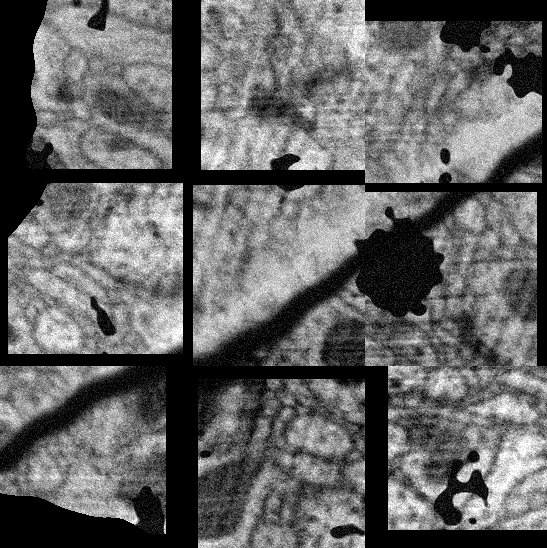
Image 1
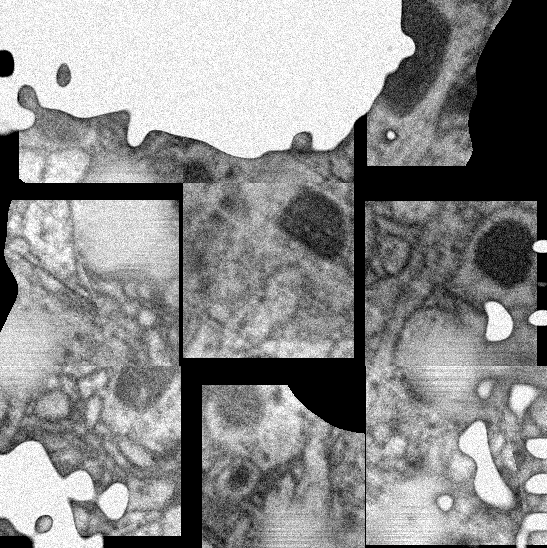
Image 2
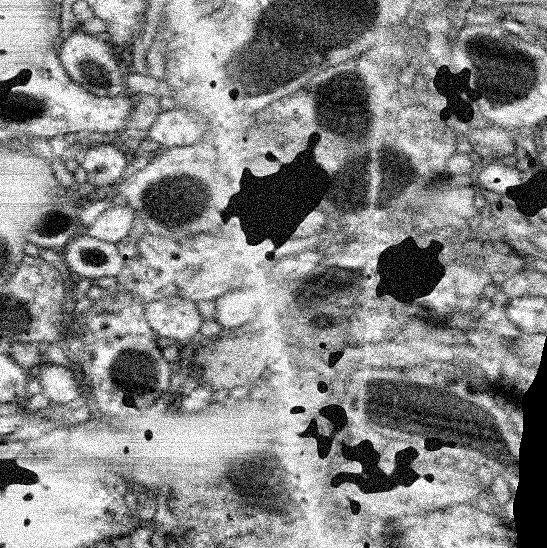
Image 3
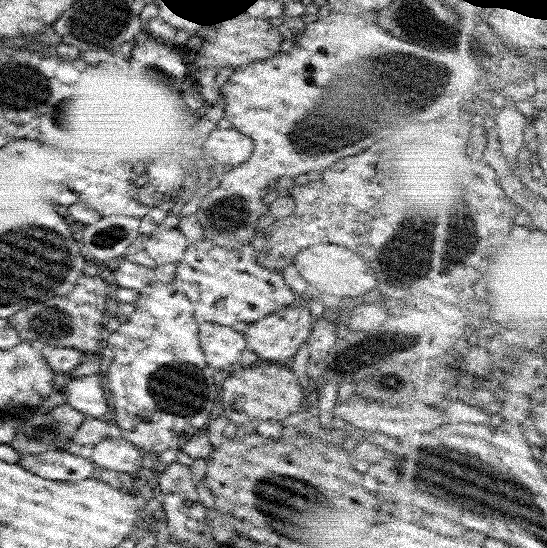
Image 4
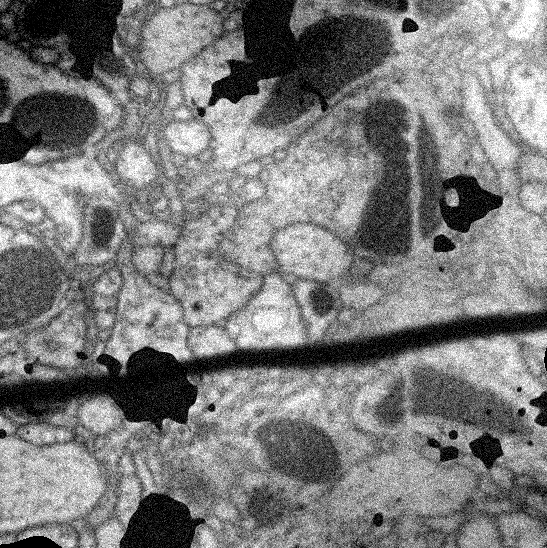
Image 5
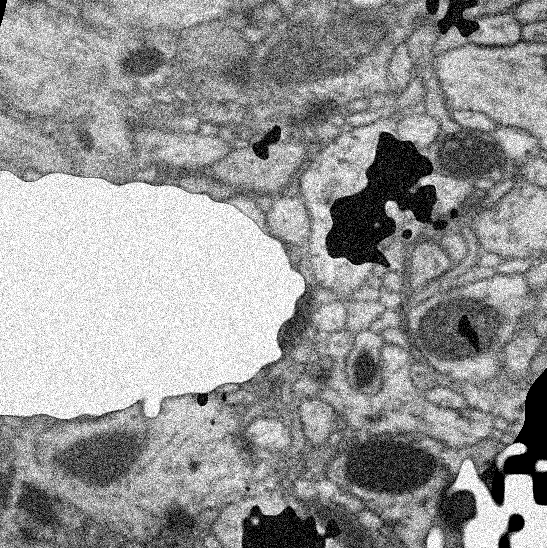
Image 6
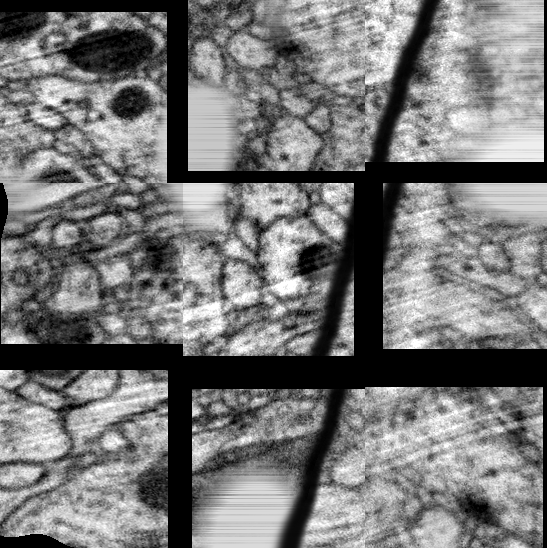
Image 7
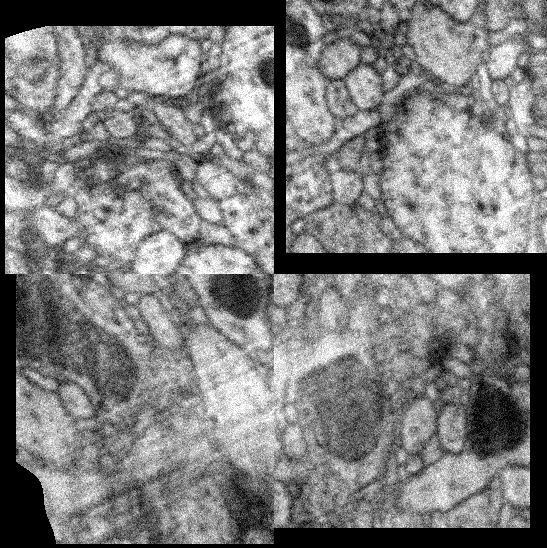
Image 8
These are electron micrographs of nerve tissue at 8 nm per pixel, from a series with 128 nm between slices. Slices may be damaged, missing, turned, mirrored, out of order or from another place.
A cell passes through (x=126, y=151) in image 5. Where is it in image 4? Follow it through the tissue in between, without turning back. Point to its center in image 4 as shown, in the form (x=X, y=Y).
(x=167, y=176)

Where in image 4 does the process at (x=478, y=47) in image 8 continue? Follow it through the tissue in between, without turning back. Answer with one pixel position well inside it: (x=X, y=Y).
(x=238, y=42)

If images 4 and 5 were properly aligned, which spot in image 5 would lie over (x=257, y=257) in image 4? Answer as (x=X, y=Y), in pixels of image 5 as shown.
(x=237, y=250)

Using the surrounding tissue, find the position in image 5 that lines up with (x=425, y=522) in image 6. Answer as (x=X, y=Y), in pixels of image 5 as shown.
(x=6, y=68)

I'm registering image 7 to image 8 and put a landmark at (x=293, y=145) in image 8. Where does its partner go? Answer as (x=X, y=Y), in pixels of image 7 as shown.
(x=262, y=140)

